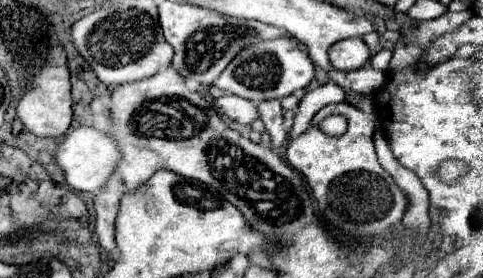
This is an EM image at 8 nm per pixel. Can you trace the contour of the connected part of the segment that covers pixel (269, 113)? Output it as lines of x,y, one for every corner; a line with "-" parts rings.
269,100
269,102
261,102
259,104
259,118
263,120
267,134
271,136
271,148
277,150
285,144
287,134
283,132
281,124
283,124
283,110
279,100

